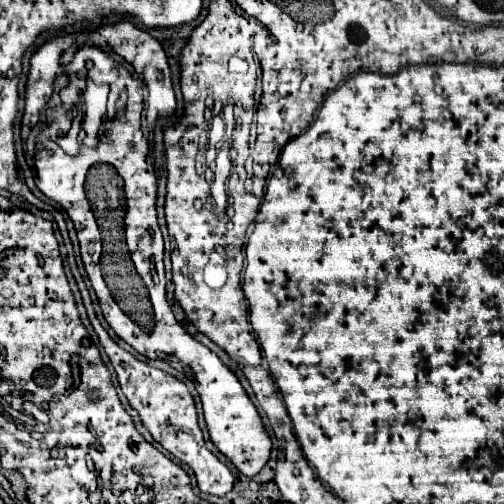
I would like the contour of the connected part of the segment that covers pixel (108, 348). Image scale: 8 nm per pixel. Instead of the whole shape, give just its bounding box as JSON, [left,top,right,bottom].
[80,291,234,495]

